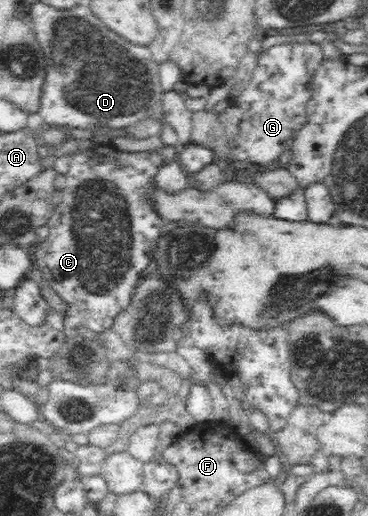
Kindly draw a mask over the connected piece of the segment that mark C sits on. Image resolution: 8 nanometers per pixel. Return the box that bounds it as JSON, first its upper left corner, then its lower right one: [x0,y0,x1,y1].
[33,143,165,334]

